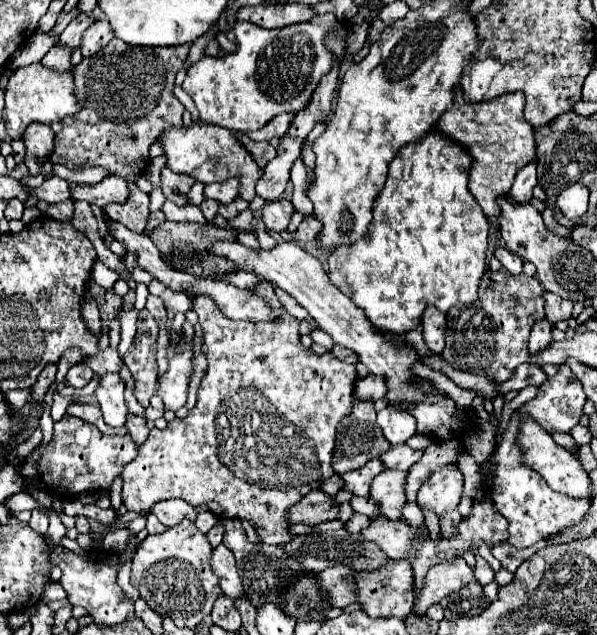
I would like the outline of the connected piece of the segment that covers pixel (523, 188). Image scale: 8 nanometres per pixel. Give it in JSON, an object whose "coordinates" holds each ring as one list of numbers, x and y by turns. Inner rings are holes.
{"coordinates":[[529,162,529,164,525,164,525,168,521,168,521,172,517,172,513,188,509,190,511,202,529,202,531,200,531,190,533,190,533,186,537,186,535,166,537,166,537,162]]}

